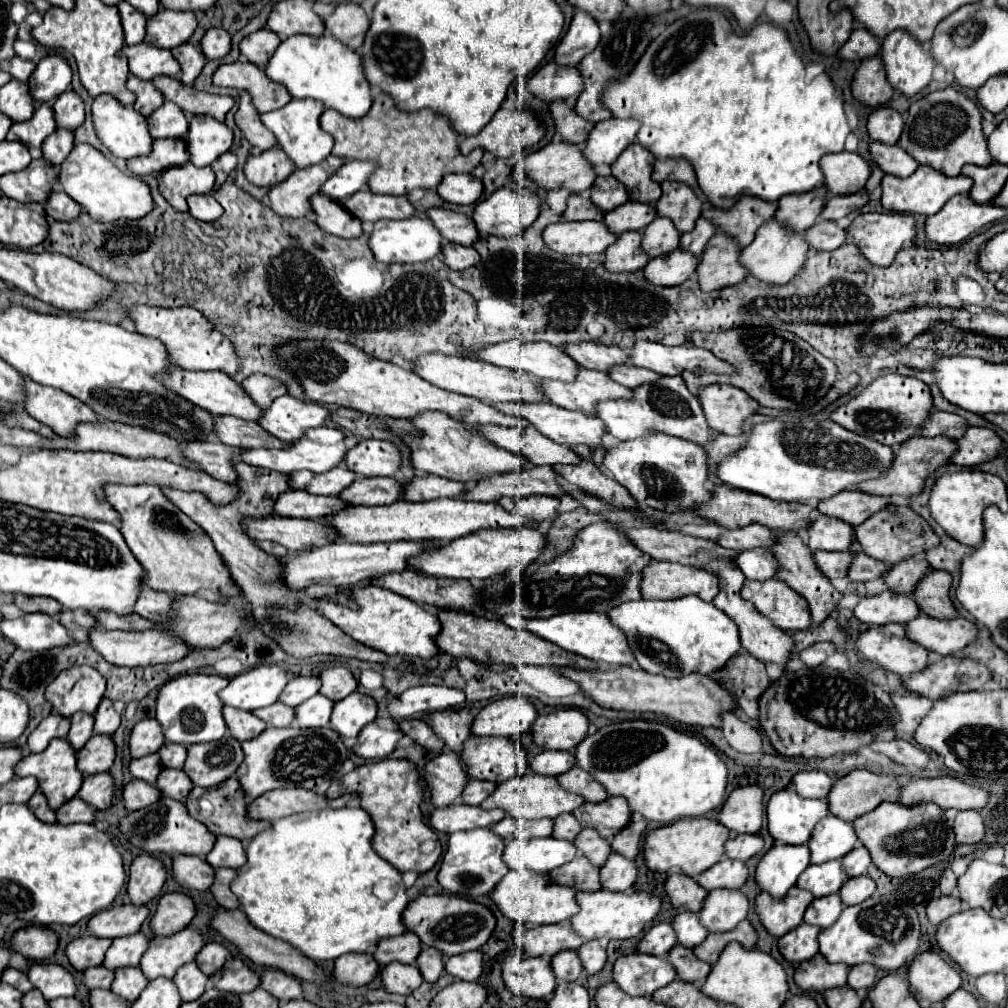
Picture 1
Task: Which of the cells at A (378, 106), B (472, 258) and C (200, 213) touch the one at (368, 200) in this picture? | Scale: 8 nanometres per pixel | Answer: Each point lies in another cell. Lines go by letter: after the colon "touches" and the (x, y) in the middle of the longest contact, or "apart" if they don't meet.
A: touches (385, 193)
B: apart
C: apart

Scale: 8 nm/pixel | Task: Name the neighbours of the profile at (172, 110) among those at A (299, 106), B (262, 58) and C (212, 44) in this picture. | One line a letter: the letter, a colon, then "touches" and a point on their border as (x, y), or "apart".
A: apart
B: apart
C: apart

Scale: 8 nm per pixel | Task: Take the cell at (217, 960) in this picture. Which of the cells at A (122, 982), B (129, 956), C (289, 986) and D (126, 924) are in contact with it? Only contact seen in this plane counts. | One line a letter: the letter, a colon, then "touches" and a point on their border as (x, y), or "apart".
A: apart
B: apart
C: apart
D: apart

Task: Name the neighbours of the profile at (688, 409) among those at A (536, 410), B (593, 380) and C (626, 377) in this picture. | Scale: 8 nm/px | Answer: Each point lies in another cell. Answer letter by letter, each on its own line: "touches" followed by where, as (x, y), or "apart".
A: touches (603, 425)
B: touches (613, 399)
C: touches (648, 383)

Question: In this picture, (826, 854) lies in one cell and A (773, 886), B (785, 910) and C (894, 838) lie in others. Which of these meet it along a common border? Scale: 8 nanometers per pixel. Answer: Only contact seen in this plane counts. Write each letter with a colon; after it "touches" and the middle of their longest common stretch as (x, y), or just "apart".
A: touches (809, 853)
B: apart
C: touches (855, 833)

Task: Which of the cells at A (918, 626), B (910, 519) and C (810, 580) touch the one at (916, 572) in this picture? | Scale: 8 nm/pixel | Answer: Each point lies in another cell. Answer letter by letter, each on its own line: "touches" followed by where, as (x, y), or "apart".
A: apart
B: touches (902, 560)
C: apart

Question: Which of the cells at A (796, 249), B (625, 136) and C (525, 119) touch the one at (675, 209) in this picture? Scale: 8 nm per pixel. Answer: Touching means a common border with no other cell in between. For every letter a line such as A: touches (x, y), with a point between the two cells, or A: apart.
A: apart
B: apart
C: apart

